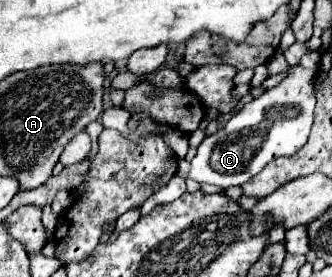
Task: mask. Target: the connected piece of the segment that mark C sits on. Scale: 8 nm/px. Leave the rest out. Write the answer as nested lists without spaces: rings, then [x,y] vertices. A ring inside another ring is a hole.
[[[293,67],[291,73],[283,79],[279,87],[269,89],[261,97],[247,103],[239,113],[235,113],[223,129],[219,129],[215,135],[205,137],[201,145],[197,147],[197,155],[191,161],[181,159],[177,175],[183,179],[195,179],[199,183],[213,183],[221,189],[243,185],[249,181],[267,161],[281,157],[281,155],[293,155],[303,147],[303,143],[309,137],[309,129],[313,125],[313,109],[315,109],[315,89],[313,89],[313,77],[303,67]],[[269,119],[271,129],[263,137],[247,137],[249,131],[255,131],[261,121]]]

